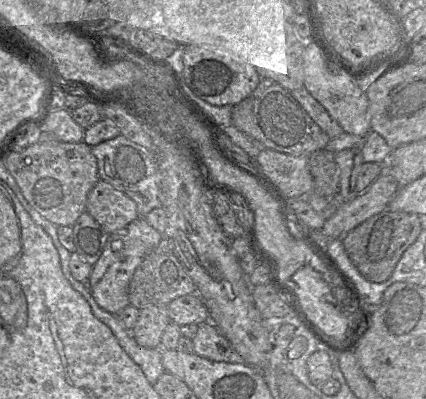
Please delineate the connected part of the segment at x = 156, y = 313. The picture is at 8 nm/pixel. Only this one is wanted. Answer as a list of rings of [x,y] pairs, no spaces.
[[[146,306],[139,309],[137,322],[130,331],[141,347],[160,348],[162,334],[170,323],[166,306]]]

